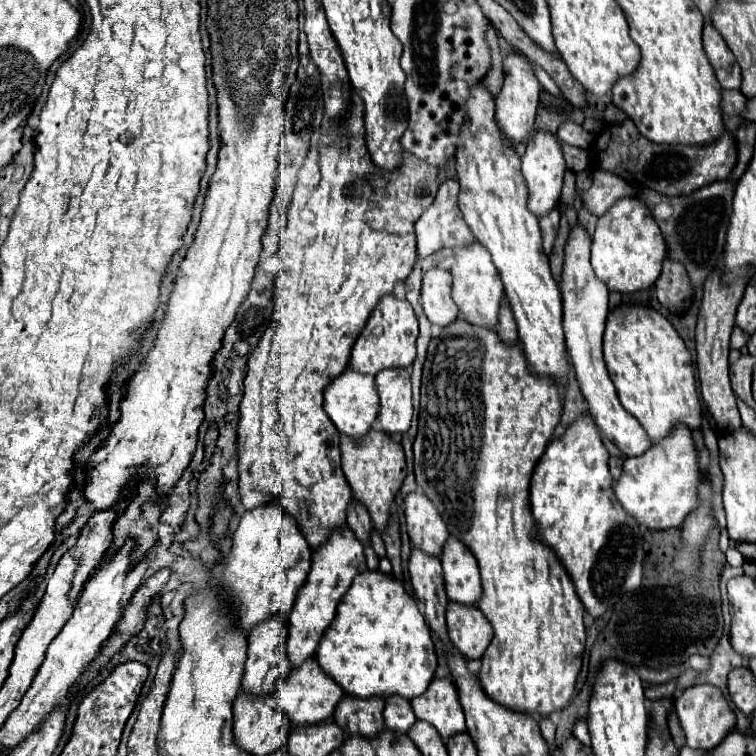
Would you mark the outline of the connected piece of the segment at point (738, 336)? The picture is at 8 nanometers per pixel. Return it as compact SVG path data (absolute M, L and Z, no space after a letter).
M735 327L731 333L731 349L741 349L747 345L747 341L749 341L749 335L743 329Z

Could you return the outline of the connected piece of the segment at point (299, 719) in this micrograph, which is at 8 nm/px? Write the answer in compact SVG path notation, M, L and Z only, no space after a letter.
M307 659L307 663L303 663L299 669L291 669L287 679L279 679L277 681L277 689L275 689L275 697L279 699L281 709L285 711L285 715L291 719L291 723L295 727L309 727L309 725L317 725L323 721L329 721L333 717L333 711L337 707L337 703L343 697L343 689L331 681L315 663L315 659Z

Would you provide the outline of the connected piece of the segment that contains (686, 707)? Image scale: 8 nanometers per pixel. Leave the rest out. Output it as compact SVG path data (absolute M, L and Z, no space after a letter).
M695 685L685 689L677 699L675 699L675 711L681 721L681 729L685 733L687 747L691 749L701 749L701 751L711 751L715 749L727 733L733 731L735 727L735 715L731 707L727 705L723 693L713 687L713 685Z

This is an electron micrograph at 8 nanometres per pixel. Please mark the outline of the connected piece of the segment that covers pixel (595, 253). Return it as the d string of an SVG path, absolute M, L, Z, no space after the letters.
M619 199L603 217L599 217L591 245L591 267L595 277L607 285L609 293L627 295L653 287L661 275L663 259L663 235L655 219L651 219L651 211L647 211L639 199Z

